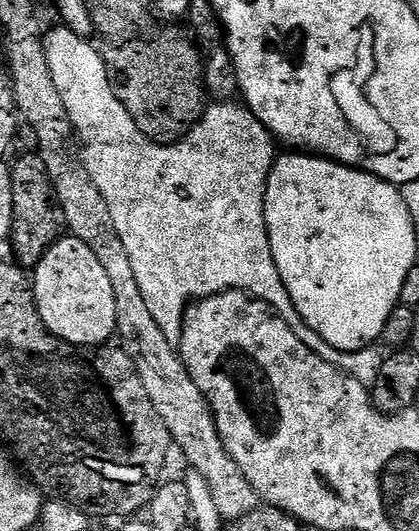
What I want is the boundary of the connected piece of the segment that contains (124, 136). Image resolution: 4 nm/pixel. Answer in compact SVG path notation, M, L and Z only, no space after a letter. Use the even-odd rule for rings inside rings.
M57 27L53 41L52 37L46 40L45 50L55 87L59 87L59 95L63 95L63 101L67 103L67 111L77 132L81 162L87 167L95 187L99 187L99 195L103 195L103 199L107 199L107 207L111 207L111 219L115 219L119 239L123 239L123 247L127 247L127 255L131 255L131 268L143 291L143 300L147 302L155 323L159 323L159 331L167 335L170 343L174 347L180 346L185 312L190 305L200 303L206 297L214 297L216 293L239 289L250 297L266 301L277 310L287 327L291 327L291 331L295 331L295 335L299 335L299 339L319 355L319 359L327 359L327 363L342 369L348 377L372 387L381 370L383 353L377 347L348 353L319 339L319 335L303 323L299 311L295 311L295 303L291 303L291 295L287 295L287 287L283 287L283 279L279 279L265 222L265 188L275 160L275 138L269 128L244 104L213 103L206 108L200 123L186 140L175 145L156 145L142 135L125 104L115 95L105 59L90 38Z

